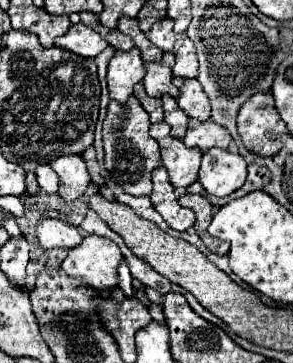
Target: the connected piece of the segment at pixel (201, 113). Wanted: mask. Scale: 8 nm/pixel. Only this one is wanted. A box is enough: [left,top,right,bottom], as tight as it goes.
[178,79,210,121]

